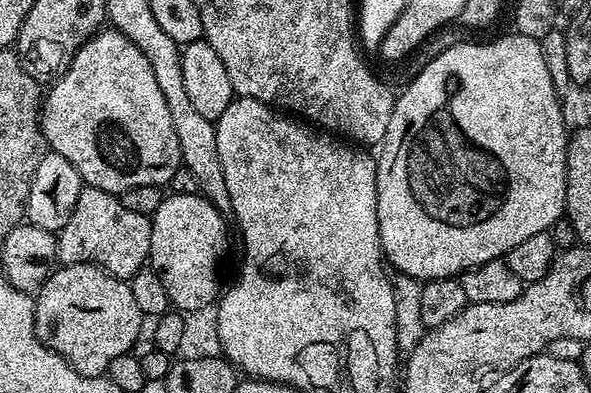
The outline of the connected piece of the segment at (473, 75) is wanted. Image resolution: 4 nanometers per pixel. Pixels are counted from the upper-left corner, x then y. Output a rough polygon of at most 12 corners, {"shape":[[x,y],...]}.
{"shape":[[534,37],[443,49],[377,153],[386,264],[458,278],[567,208]]}

